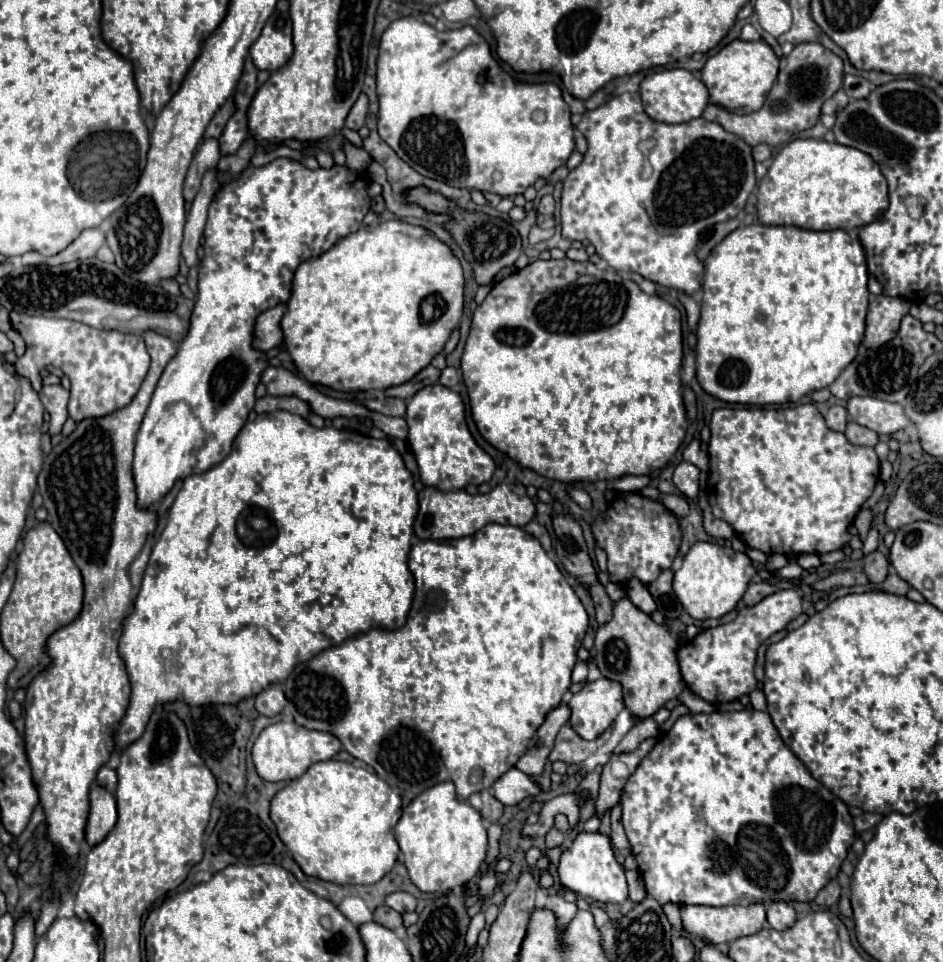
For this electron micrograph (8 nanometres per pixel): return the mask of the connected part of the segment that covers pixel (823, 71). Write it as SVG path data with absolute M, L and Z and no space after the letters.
M807 42L793 48L793 52L785 58L779 76L763 104L761 110L751 114L733 114L723 110L721 106L709 104L703 112L703 118L721 124L727 132L741 136L747 144L787 144L797 132L803 132L817 124L821 114L821 104L831 98L843 82L843 62L831 50L823 48L819 42Z

